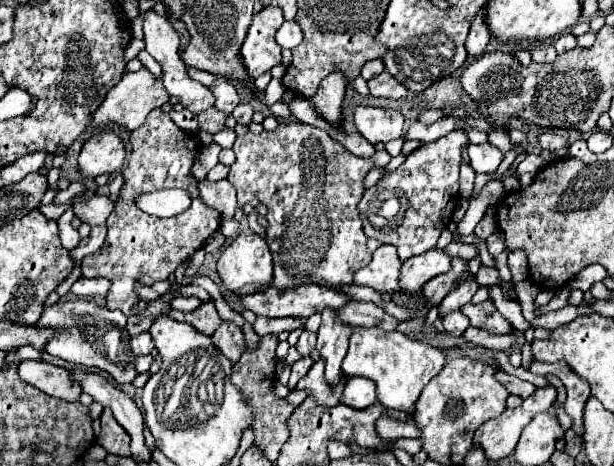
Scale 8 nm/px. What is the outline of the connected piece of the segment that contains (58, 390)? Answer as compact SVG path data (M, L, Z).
M21 361L17 367L17 375L25 383L65 401L77 401L81 395L79 385L71 381L69 373L63 367L55 367L47 361Z

